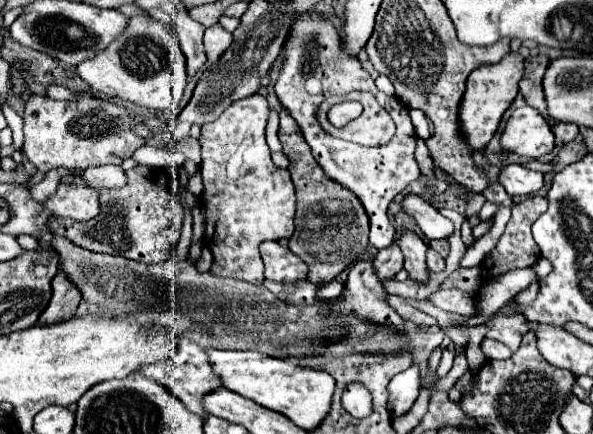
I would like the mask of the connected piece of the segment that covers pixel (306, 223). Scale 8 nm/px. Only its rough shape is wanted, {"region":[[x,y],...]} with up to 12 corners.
{"region":[[280,108],[278,138],[298,200],[290,250],[308,280],[366,258],[368,216],[324,176]]}

